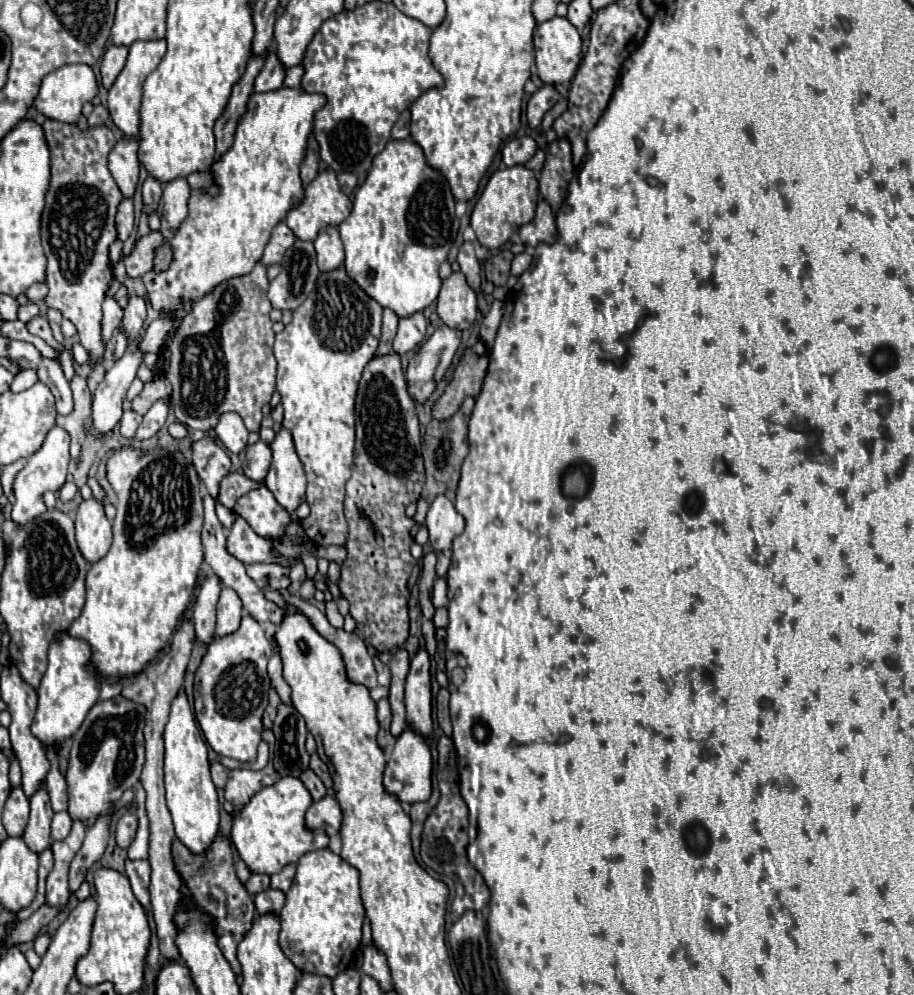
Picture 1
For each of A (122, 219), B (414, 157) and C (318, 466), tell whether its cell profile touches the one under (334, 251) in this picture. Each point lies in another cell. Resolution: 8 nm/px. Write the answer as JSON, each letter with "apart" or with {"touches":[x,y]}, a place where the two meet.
{"A":"apart","B":{"touches":[342,244]},"C":{"touches":[331,270]}}

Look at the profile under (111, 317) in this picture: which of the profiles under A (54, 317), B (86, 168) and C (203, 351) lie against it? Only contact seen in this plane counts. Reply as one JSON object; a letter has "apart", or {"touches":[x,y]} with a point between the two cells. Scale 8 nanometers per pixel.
{"A":"apart","B":{"touches":[101,321]},"C":"apart"}

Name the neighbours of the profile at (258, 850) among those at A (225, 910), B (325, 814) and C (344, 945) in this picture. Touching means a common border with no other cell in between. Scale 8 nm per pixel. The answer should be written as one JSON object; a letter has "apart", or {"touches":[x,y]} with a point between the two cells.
{"A":{"touches":[232,847]},"B":{"touches":[314,830]},"C":{"touches":[311,851]}}

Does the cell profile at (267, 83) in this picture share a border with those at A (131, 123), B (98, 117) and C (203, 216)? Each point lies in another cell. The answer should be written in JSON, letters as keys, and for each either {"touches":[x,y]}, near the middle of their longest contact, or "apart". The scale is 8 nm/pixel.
{"A":"apart","B":"apart","C":{"touches":[269,90]}}

